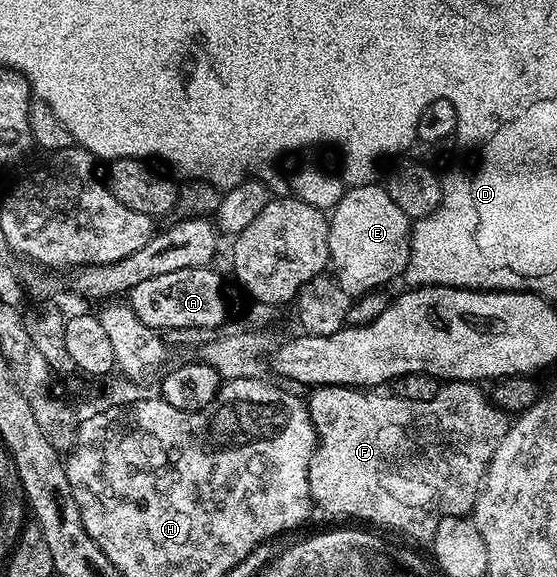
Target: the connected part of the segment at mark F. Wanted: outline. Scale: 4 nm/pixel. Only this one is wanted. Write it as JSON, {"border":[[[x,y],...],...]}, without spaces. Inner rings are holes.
{"border":[[[453,381],[444,383],[437,388],[434,399],[429,401],[407,401],[395,395],[383,397],[380,391],[365,391],[360,387],[349,387],[346,385],[322,385],[311,390],[312,398],[307,398],[306,404],[308,413],[312,416],[312,422],[316,425],[318,440],[316,450],[310,463],[310,491],[313,502],[320,505],[328,513],[345,513],[348,517],[357,517],[357,522],[373,521],[376,525],[385,525],[388,529],[397,529],[400,533],[405,533],[408,537],[413,537],[416,541],[431,542],[432,532],[436,529],[442,517],[452,514],[464,515],[476,504],[476,489],[480,486],[481,479],[484,478],[484,468],[488,465],[488,460],[494,455],[498,443],[506,435],[510,424],[510,417],[505,410],[497,407],[486,393],[483,393],[479,384],[471,381]],[[480,407],[481,411],[488,417],[475,417],[470,413],[471,409]]]}

